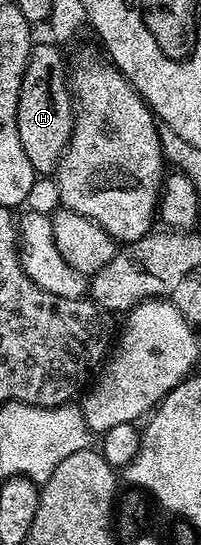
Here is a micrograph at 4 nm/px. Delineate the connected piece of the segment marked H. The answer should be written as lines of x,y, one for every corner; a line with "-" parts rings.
33,43
26,70
22,74
22,90
18,94
18,142
22,142
22,150
26,150
26,158
30,158
30,166
38,174
55,173
60,159
72,137
74,126
74,101
70,87
70,68
55,43

